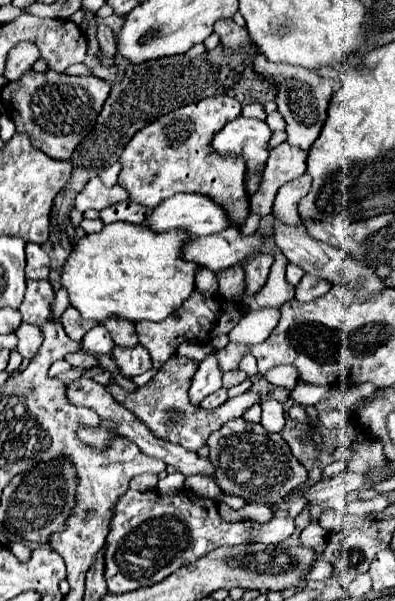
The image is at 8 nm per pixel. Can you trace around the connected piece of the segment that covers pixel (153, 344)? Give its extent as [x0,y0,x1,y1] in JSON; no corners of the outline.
[136,290,246,370]

